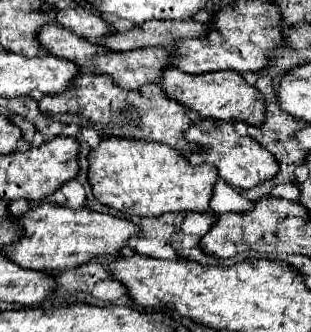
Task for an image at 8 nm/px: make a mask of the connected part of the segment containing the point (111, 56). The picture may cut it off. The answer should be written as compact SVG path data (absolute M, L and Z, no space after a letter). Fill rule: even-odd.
M56 24L42 26L36 34L36 40L38 40L40 48L46 50L48 54L74 62L86 74L110 76L114 80L114 84L118 84L126 90L138 90L142 84L158 82L162 70L168 66L168 52L162 46L158 46L158 48L140 48L140 50L134 50L134 52L112 52L112 50L104 50L102 46L92 44L92 42L72 34L66 28L56 26Z

